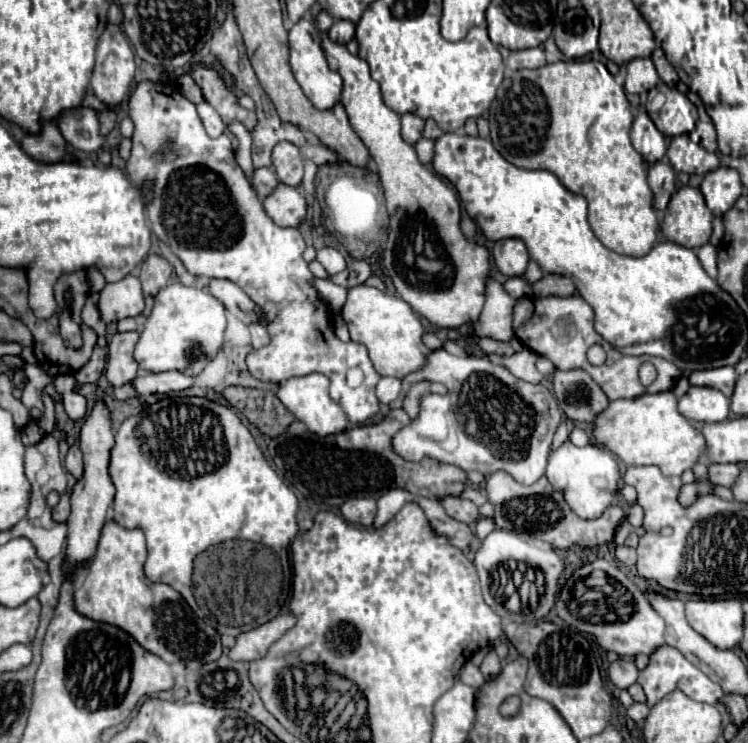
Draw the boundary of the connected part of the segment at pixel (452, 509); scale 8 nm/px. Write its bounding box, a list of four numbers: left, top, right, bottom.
[442,496,480,524]

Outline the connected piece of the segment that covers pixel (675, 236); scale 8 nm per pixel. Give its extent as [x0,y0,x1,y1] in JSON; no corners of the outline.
[660,186,712,248]

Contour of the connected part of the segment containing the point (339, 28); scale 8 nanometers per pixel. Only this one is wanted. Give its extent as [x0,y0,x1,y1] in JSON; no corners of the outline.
[328,20,354,44]

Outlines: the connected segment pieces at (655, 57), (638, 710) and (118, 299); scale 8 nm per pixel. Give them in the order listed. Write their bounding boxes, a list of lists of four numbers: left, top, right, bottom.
[[652,48,678,86],[628,702,650,722],[100,274,144,322]]

